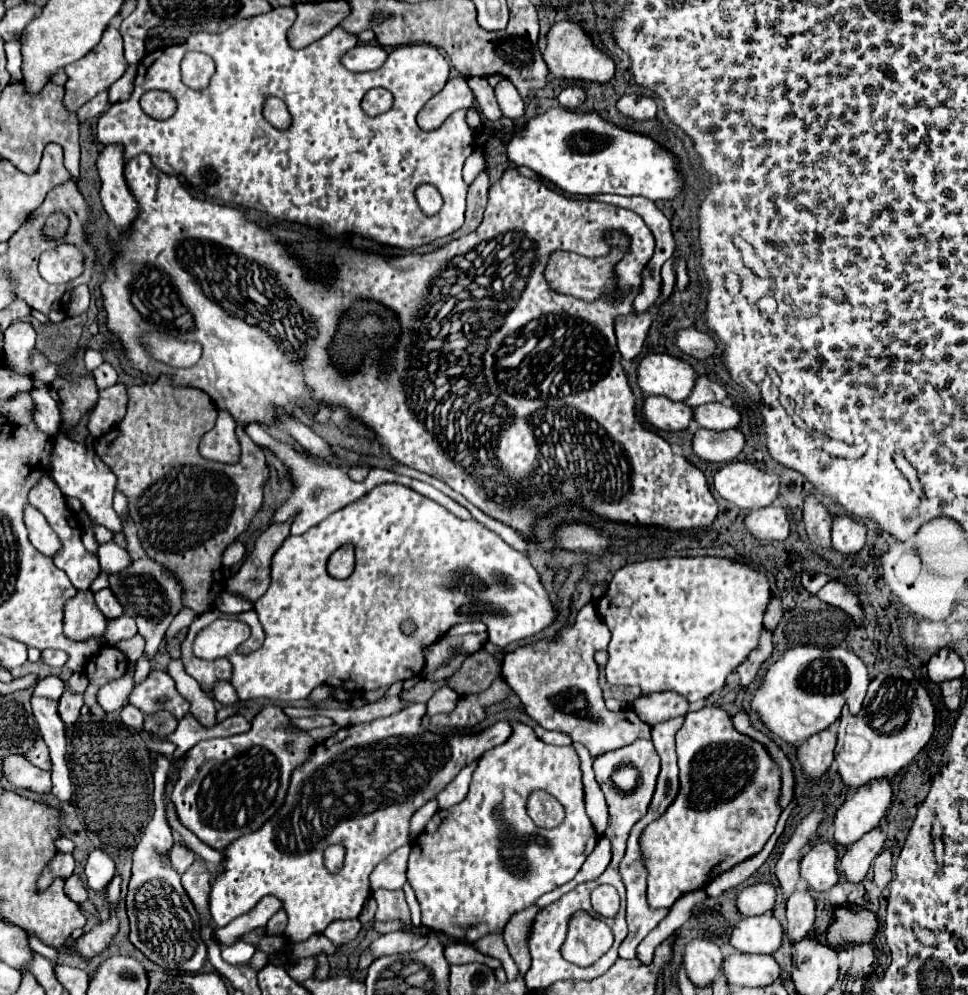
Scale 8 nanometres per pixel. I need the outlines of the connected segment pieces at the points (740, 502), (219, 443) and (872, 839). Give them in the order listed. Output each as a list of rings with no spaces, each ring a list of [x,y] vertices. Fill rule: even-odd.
[[[729,462],[717,474],[713,482],[721,498],[735,504],[739,510],[757,510],[769,506],[777,498],[779,478],[757,470],[749,462]]]
[[[219,410],[215,428],[201,438],[199,452],[203,458],[209,458],[209,460],[219,460],[219,462],[237,460],[239,442],[235,436],[235,420],[229,412]]]
[[[877,826],[873,832],[867,832],[861,840],[857,840],[857,844],[851,844],[847,848],[845,856],[841,858],[841,872],[849,884],[859,884],[861,880],[865,880],[869,866],[883,850],[883,842],[885,834]]]

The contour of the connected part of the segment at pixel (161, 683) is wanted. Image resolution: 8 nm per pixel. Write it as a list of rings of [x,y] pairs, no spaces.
[[[151,672],[139,686],[133,688],[129,702],[139,710],[153,714],[157,710],[169,710],[177,718],[189,712],[189,702],[175,690],[175,682],[165,672]]]

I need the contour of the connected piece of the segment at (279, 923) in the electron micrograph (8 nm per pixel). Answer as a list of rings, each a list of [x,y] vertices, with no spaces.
[[[279,910],[277,914],[273,914],[273,916],[269,918],[269,922],[267,922],[267,932],[269,932],[269,934],[283,934],[285,926],[287,926],[287,912],[285,912],[285,910]]]

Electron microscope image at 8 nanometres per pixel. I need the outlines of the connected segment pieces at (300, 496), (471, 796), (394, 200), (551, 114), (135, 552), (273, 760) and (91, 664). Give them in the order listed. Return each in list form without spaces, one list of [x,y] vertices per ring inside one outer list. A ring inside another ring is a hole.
[[[247,424],[245,432],[249,434],[249,438],[253,438],[255,444],[259,444],[261,448],[269,448],[273,450],[291,470],[291,476],[295,480],[295,490],[293,494],[275,510],[273,522],[291,522],[291,534],[303,534],[305,530],[309,530],[311,526],[319,524],[321,520],[325,520],[329,514],[337,512],[339,508],[347,506],[349,502],[357,500],[359,496],[365,496],[375,486],[383,483],[399,483],[397,482],[397,474],[387,469],[372,468],[363,482],[353,482],[345,470],[335,468],[335,466],[321,466],[321,464],[313,464],[305,454],[295,452],[291,446],[285,446],[277,440],[273,440],[259,424]]]
[[[511,722],[511,726],[511,740],[481,756],[467,798],[447,810],[439,810],[413,842],[409,856],[407,880],[421,904],[421,924],[473,948],[487,934],[503,934],[505,924],[513,914],[535,906],[537,898],[569,882],[599,840],[585,814],[581,760],[575,746],[549,746],[535,736],[533,728],[515,722]],[[537,788],[547,790],[565,804],[565,820],[553,830],[535,826],[525,812],[527,796]]]
[[[291,6],[275,8],[267,14],[241,20],[241,24],[235,24],[225,32],[197,32],[189,36],[189,42],[185,42],[183,46],[165,46],[145,54],[137,68],[133,96],[127,102],[113,104],[99,118],[99,142],[103,140],[103,144],[123,144],[125,160],[145,152],[151,156],[153,164],[159,170],[183,177],[190,185],[198,186],[207,182],[207,196],[221,200],[223,204],[257,210],[273,216],[279,222],[299,222],[301,226],[323,232],[329,238],[351,232],[369,238],[381,246],[415,250],[459,230],[463,224],[465,196],[469,190],[469,186],[463,182],[461,170],[467,156],[475,150],[475,134],[469,130],[463,110],[451,114],[443,126],[431,132],[423,132],[415,122],[417,112],[447,82],[449,64],[441,56],[441,52],[433,46],[423,44],[399,46],[389,54],[389,60],[387,64],[383,64],[381,70],[355,74],[341,64],[341,58],[357,42],[355,34],[345,34],[343,28],[337,26],[325,38],[319,38],[317,42],[297,50],[291,48],[287,40],[287,32],[293,22],[295,10]],[[189,48],[211,54],[215,62],[215,74],[205,90],[191,90],[181,82],[179,62]],[[377,86],[391,90],[391,94],[395,96],[395,110],[389,110],[379,118],[369,118],[359,104],[365,92]],[[147,90],[169,92],[177,102],[175,114],[167,120],[155,120],[147,116],[139,104],[139,98]],[[265,96],[277,96],[285,102],[291,114],[289,128],[279,130],[263,118],[261,110]],[[423,182],[433,184],[445,200],[443,208],[435,216],[425,216],[415,200],[413,192]]]
[[[549,108],[547,112],[525,122],[523,128],[515,132],[511,142],[507,144],[507,158],[517,166],[533,168],[537,174],[571,194],[609,192],[621,196],[645,196],[649,200],[671,200],[683,188],[683,178],[675,168],[675,156],[671,152],[661,148],[649,136],[613,126],[595,112],[581,114],[565,108]]]
[[[127,538],[127,552],[131,556],[131,564],[125,570],[121,570],[119,574],[109,574],[109,588],[115,594],[115,598],[119,600],[119,604],[123,606],[125,614],[135,618],[135,622],[139,626],[139,634],[145,640],[149,640],[149,648],[159,648],[171,620],[181,610],[179,584],[173,580],[169,570],[165,570],[165,566],[161,566],[161,564],[149,560],[149,556],[145,556],[137,538]]]
[[[265,706],[253,720],[251,730],[245,734],[229,736],[229,738],[213,738],[195,744],[183,758],[183,766],[179,770],[179,778],[171,792],[171,802],[177,808],[177,816],[185,828],[189,828],[201,842],[215,850],[223,850],[225,844],[233,842],[237,836],[255,832],[277,812],[277,808],[285,800],[285,792],[289,786],[291,770],[305,760],[315,742],[305,734],[289,734],[287,732],[289,718],[277,706]]]
[[[101,646],[99,652],[91,656],[91,660],[85,664],[89,686],[83,694],[85,706],[89,706],[91,714],[97,714],[97,716],[103,714],[103,708],[97,704],[97,692],[111,680],[121,678],[121,674],[125,672],[127,672],[127,658],[123,652],[119,652],[113,646]],[[89,670],[91,670],[91,678],[89,678]]]

